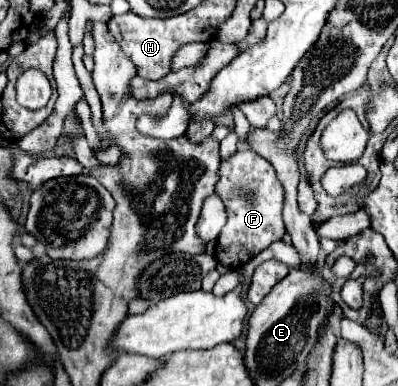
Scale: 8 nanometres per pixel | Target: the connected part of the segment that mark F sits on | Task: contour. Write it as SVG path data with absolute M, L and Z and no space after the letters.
M237 151L229 159L221 161L215 193L221 197L227 211L227 225L217 237L215 247L215 259L219 265L239 269L241 265L257 257L273 241L279 241L285 235L285 225L281 219L283 187L271 163L259 157L255 151Z

